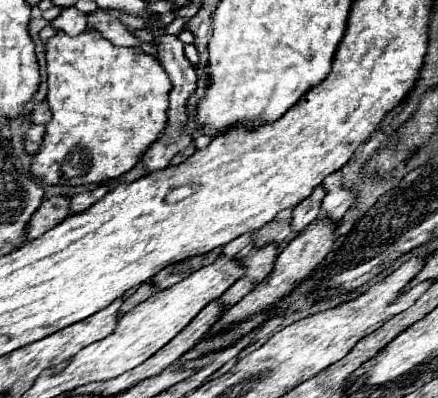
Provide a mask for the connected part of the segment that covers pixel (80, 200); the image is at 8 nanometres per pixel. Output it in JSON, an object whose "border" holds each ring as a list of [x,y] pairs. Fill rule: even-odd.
{"border":[[[98,186],[98,188],[94,188],[92,192],[82,192],[82,194],[72,196],[72,198],[70,198],[70,214],[82,212],[82,210],[90,208],[90,206],[92,206],[96,200],[100,200],[108,190],[110,190],[108,186]]]}

